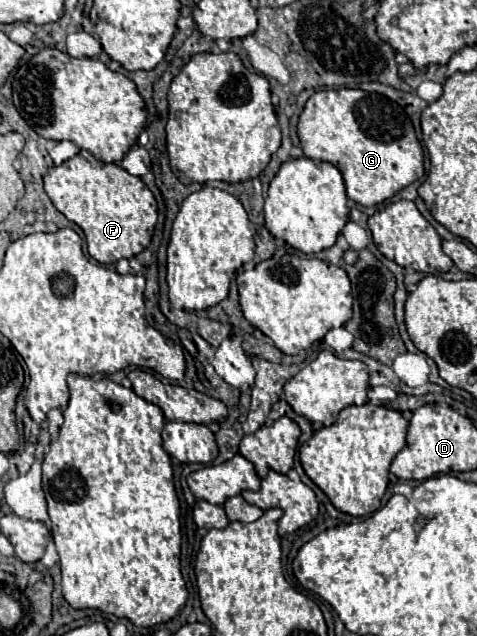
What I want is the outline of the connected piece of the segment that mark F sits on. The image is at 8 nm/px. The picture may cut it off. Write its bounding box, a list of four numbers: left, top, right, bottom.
[44,150,158,264]

